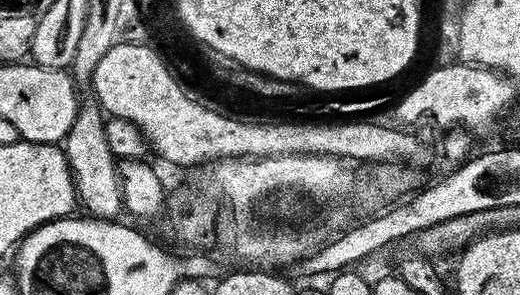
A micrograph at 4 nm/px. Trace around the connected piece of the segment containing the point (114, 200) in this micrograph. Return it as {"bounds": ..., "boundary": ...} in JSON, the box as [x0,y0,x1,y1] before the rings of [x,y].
{"bounds":[62,100,124,220],"boundary":[[[89,100],[88,103],[81,105],[76,111],[76,119],[70,128],[67,138],[62,143],[62,149],[68,163],[72,169],[72,179],[76,182],[76,197],[81,207],[85,206],[87,213],[93,219],[116,220],[121,217],[124,205],[123,192],[120,184],[120,171],[118,169],[118,159],[112,155],[110,144],[106,140],[106,118],[102,110],[95,101]]]}

